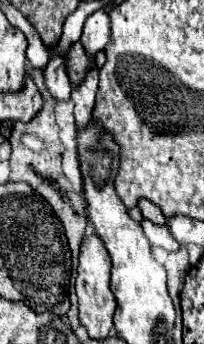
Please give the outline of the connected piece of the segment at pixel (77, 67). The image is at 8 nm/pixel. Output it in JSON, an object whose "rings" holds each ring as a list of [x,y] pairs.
{"rings":[[[74,43],[68,51],[68,75],[70,75],[70,81],[74,85],[78,85],[80,81],[84,81],[86,73],[94,67],[94,61],[92,57],[86,55],[82,43]]]}

